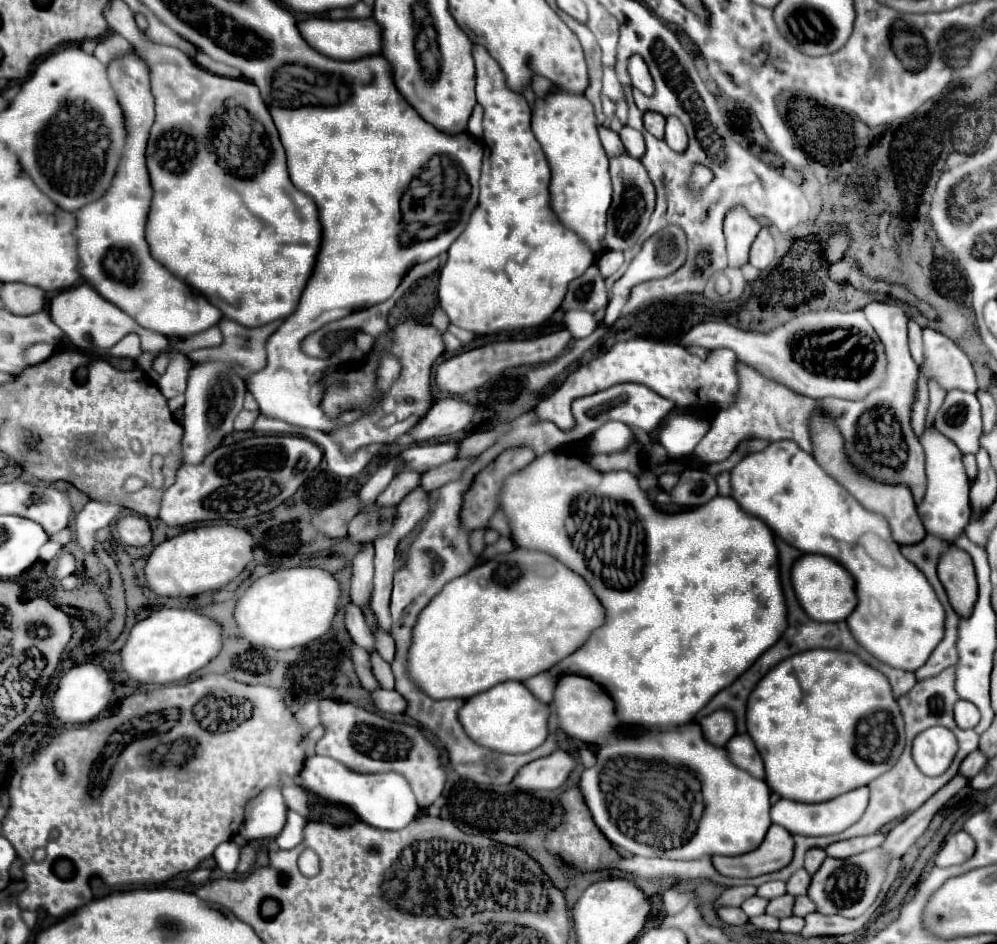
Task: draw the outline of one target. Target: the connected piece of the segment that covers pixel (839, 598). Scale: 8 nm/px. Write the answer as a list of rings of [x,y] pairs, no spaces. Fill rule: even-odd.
[[[819,554],[801,556],[801,562],[797,562],[797,566],[793,566],[791,570],[791,586],[795,590],[799,606],[815,622],[841,622],[857,604],[853,578],[849,576],[849,572],[833,558],[825,558]]]

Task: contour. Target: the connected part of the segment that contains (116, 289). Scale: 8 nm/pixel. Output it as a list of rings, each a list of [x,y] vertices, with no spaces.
[[[131,50],[107,64],[107,78],[125,114],[125,154],[121,156],[121,166],[117,168],[113,186],[109,186],[105,198],[89,202],[89,206],[73,212],[77,220],[73,230],[79,250],[77,272],[83,282],[93,286],[93,290],[97,290],[105,300],[113,302],[117,308],[137,320],[141,328],[159,332],[163,336],[187,338],[215,326],[219,322],[219,310],[203,298],[201,312],[199,296],[195,296],[185,282],[153,260],[145,242],[145,218],[153,194],[145,166],[145,146],[155,118],[149,66],[145,66],[145,60]]]

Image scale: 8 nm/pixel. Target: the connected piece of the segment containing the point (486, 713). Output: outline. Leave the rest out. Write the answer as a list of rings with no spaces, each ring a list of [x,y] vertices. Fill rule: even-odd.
[[[509,680],[497,684],[469,700],[459,710],[459,722],[465,726],[465,734],[479,746],[485,746],[503,754],[523,754],[541,746],[549,734],[547,728],[549,706],[541,704],[521,682]]]

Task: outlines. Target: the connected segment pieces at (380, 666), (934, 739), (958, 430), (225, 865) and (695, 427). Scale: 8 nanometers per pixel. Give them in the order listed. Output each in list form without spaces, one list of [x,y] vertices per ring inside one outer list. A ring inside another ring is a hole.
[[[371,650],[369,656],[371,656],[371,670],[373,670],[373,676],[377,678],[379,686],[393,690],[393,674],[391,674],[389,662],[385,662],[375,650]]]
[[[929,728],[913,740],[913,760],[927,776],[941,776],[953,762],[957,752],[955,734],[947,728]]]
[[[961,390],[947,392],[933,424],[941,430],[941,434],[951,438],[963,454],[977,454],[981,438],[981,412],[975,394]]]
[[[229,840],[229,842],[223,842],[219,844],[214,851],[214,859],[217,860],[217,866],[223,870],[223,872],[233,872],[237,868],[237,862],[239,862],[239,846]]]
[[[679,410],[671,414],[661,426],[659,442],[675,460],[679,460],[693,454],[697,442],[709,432],[709,426],[711,422],[707,418]]]

